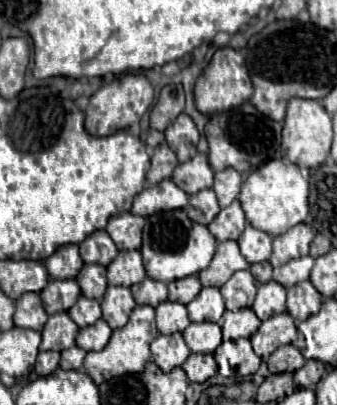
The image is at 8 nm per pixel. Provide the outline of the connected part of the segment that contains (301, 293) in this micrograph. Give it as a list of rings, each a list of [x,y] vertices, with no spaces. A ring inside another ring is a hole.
[[[303,280],[287,290],[287,312],[297,320],[305,320],[319,312],[321,308],[321,294],[309,280]]]

